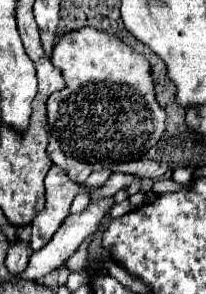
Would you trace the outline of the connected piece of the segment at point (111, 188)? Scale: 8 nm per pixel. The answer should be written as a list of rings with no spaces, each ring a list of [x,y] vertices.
[[[119,172],[112,173],[112,175],[110,175],[110,179],[104,183],[104,187],[92,193],[92,201],[100,199],[100,197],[112,197],[112,195],[116,195],[122,187],[132,185],[132,181],[134,181],[134,179],[136,179],[134,175],[124,175],[124,173]]]

